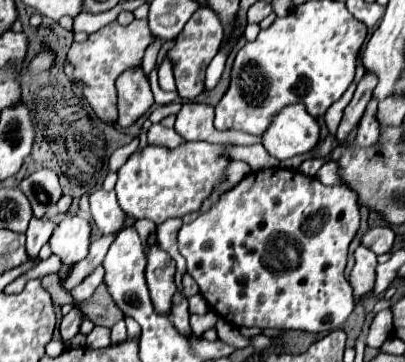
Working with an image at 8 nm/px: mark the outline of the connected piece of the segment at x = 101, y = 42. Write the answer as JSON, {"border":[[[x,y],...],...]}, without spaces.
{"border":[[[134,19],[129,25],[122,26],[115,20],[101,28],[99,32],[91,34],[85,42],[73,44],[67,58],[73,64],[73,80],[83,84],[83,96],[97,114],[97,118],[105,124],[117,122],[117,98],[115,98],[115,80],[119,74],[123,74],[127,68],[139,68],[143,54],[147,46],[155,40],[155,36],[149,30],[148,20]]]}

